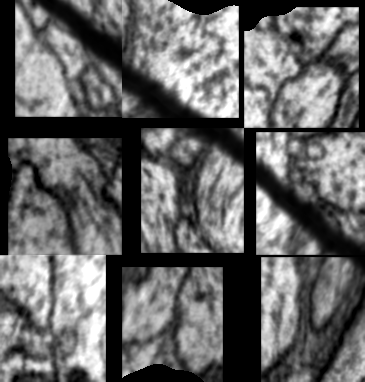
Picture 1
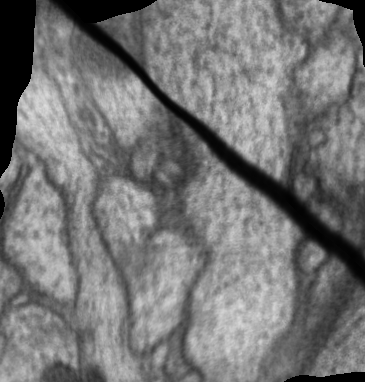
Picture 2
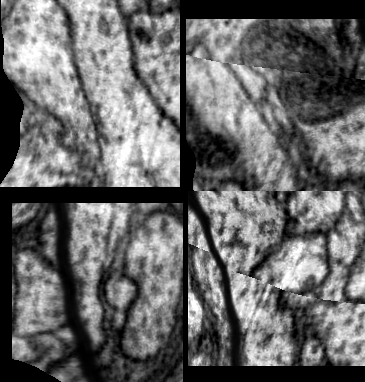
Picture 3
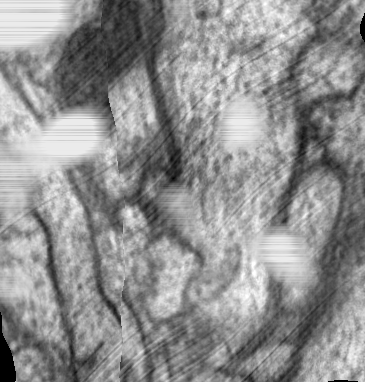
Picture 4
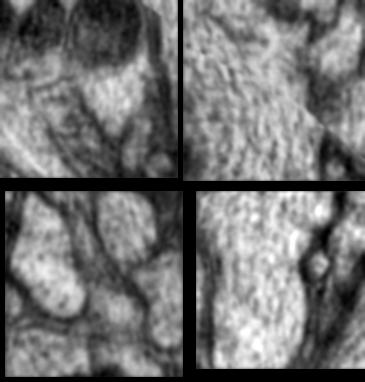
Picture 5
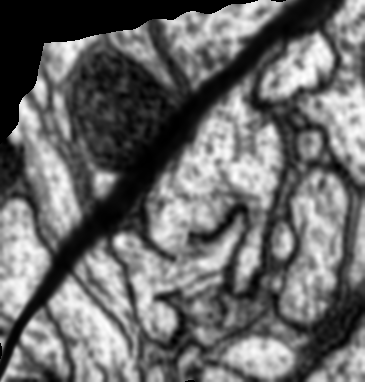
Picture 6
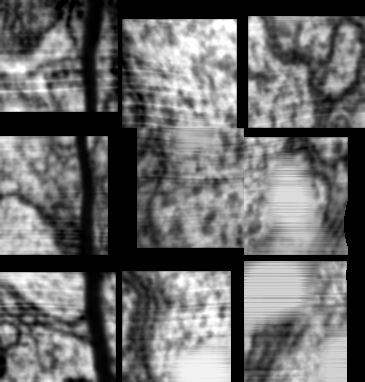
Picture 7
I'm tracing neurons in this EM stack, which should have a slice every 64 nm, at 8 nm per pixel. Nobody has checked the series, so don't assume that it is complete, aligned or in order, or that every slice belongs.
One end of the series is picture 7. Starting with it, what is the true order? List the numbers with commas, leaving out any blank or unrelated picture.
7, 5, 2, 1, 4, 3, 6

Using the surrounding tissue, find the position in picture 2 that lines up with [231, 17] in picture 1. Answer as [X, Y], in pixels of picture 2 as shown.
[241, 20]

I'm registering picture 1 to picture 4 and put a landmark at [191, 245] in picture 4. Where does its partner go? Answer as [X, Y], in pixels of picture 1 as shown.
[210, 241]

